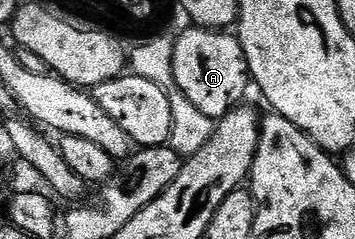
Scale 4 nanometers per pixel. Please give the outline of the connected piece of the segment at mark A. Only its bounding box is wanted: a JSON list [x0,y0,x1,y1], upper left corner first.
[174,25,250,121]

